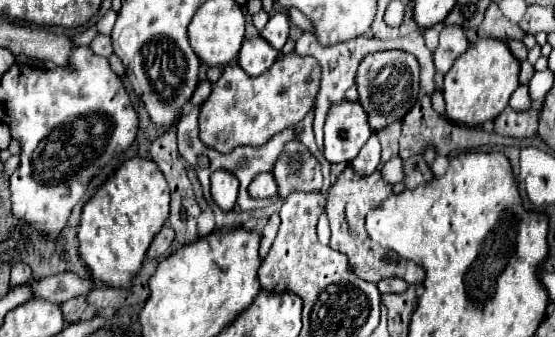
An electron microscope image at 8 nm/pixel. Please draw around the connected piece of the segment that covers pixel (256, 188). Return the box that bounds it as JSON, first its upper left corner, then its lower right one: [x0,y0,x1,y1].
[249,173,277,199]

